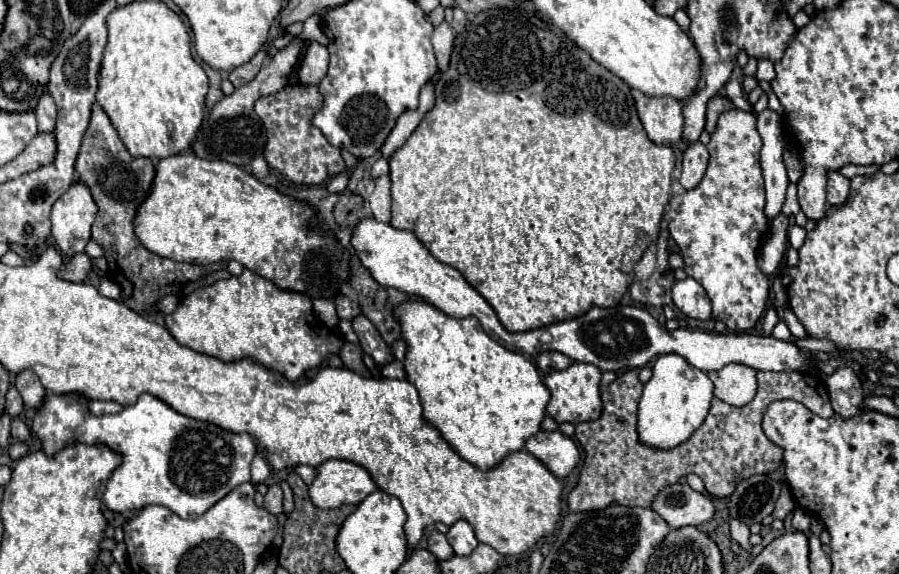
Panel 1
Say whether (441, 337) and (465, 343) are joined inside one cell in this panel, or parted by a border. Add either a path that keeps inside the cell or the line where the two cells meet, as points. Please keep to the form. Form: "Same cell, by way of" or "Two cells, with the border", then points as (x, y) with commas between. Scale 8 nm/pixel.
Same cell, by way of (453, 346)

